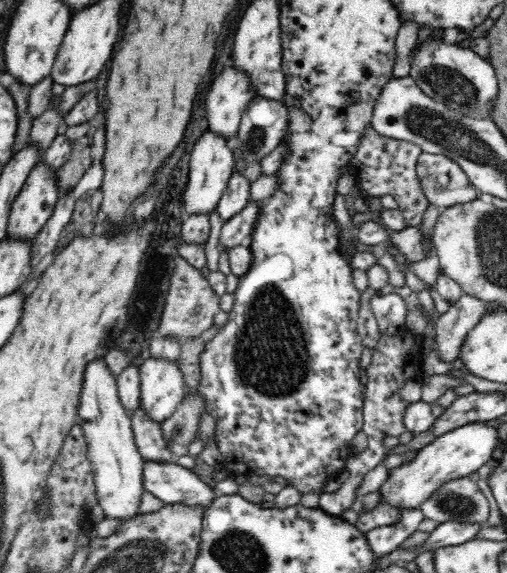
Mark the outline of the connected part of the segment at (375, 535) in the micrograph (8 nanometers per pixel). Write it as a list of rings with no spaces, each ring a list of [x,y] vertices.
[[[400,511],[400,522],[393,526],[379,526],[365,533],[367,544],[371,547],[374,557],[385,557],[393,550],[399,549],[402,543],[415,533],[417,525],[425,519],[425,514],[419,511]]]

